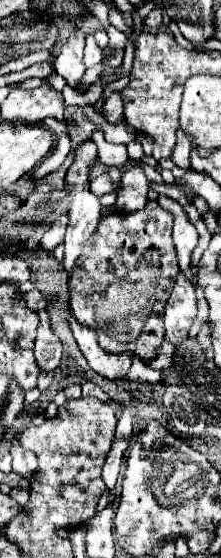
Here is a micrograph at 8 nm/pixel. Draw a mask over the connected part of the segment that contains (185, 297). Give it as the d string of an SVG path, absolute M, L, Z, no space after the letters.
M179 273L173 293L165 305L165 339L179 347L179 343L187 339L195 315L195 287L185 279L183 273Z

